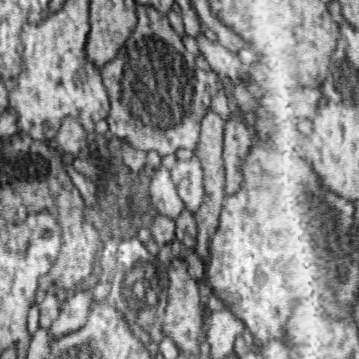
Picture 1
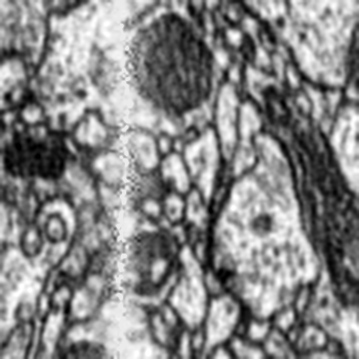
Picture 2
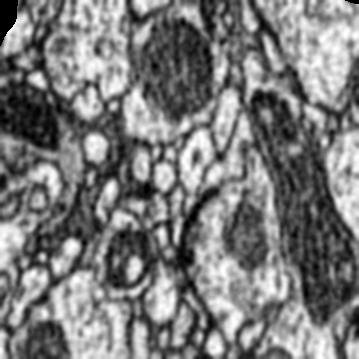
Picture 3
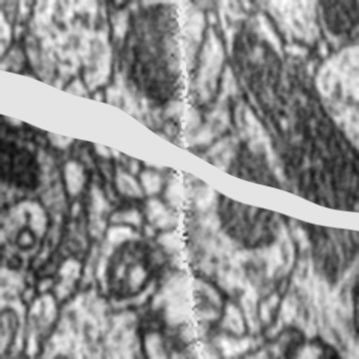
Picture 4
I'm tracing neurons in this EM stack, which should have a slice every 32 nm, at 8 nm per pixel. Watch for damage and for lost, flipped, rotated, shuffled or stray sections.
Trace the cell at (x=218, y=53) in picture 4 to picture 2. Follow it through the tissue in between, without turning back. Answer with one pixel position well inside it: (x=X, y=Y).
(x=227, y=110)

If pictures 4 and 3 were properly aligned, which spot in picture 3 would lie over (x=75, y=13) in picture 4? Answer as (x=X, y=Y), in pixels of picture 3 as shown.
(x=100, y=19)

